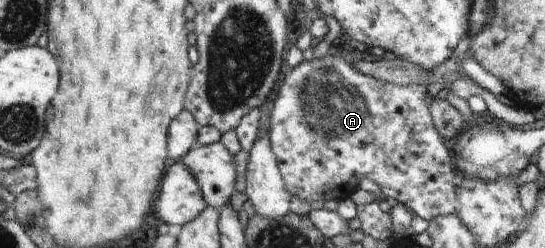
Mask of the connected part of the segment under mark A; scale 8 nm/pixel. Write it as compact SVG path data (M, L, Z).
M338 48L339 51L324 58L303 61L297 67L288 70L280 89L274 91L274 108L270 114L270 126L266 132L270 135L271 145L277 158L278 168L285 182L285 189L289 192L291 200L304 198L313 202L314 200L346 200L359 189L360 181L368 178L380 186L380 190L386 196L392 196L403 204L414 216L425 218L429 222L437 216L456 213L459 209L458 188L462 178L458 176L455 168L455 158L452 154L450 143L440 136L436 130L430 112L430 101L432 97L427 93L427 85L395 85L372 77L367 77L358 72L352 65L352 57Z

